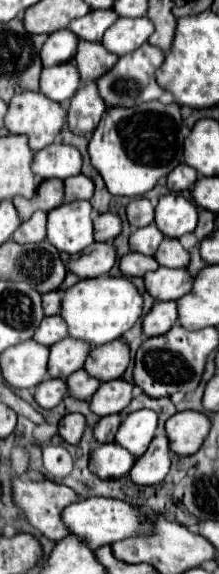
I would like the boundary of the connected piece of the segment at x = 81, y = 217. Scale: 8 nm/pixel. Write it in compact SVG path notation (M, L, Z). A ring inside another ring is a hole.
M75 200L71 204L61 204L47 214L47 240L61 252L79 254L93 238L91 202Z

